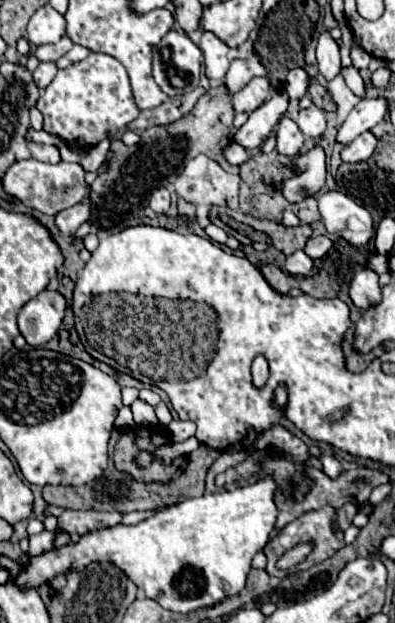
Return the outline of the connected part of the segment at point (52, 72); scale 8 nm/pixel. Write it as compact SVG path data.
M39 63L39 67L33 71L33 81L39 89L45 89L57 75L55 63Z

